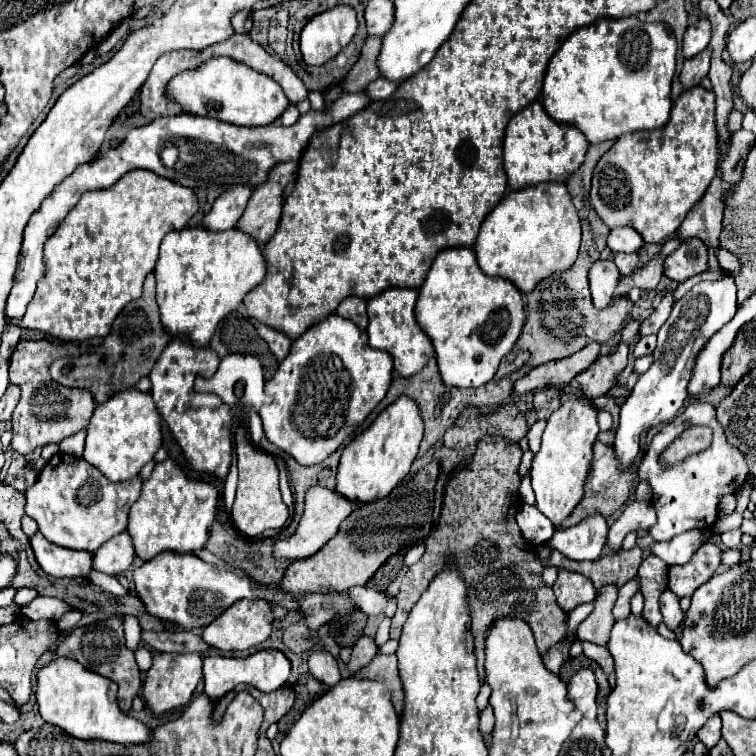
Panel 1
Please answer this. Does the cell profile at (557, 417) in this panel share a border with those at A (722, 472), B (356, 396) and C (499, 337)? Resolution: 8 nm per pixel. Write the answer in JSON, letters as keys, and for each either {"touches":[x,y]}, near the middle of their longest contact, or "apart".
{"A":"apart","B":"apart","C":"apart"}

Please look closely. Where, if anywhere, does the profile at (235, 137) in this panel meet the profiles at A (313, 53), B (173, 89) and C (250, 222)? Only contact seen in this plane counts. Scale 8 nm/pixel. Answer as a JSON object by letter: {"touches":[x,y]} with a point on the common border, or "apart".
{"A":"apart","B":{"touches":[229,122]},"C":{"touches":[271,169]}}

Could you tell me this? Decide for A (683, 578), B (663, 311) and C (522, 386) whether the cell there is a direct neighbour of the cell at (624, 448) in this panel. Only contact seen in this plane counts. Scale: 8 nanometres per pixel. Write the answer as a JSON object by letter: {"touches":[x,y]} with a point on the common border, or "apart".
{"A":"apart","B":{"touches":[667,319]},"C":"apart"}

